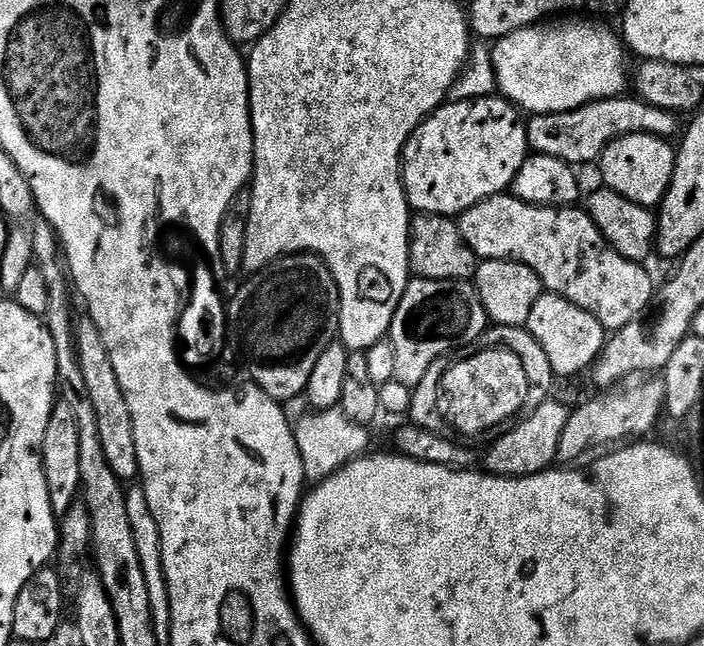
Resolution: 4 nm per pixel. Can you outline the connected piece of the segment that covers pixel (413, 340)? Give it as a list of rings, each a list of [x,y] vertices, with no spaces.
[[[409,279],[406,290],[392,314],[390,341],[392,340],[392,372],[400,384],[413,390],[422,382],[431,364],[436,359],[447,357],[455,348],[464,348],[467,344],[475,345],[483,332],[488,331],[490,321],[482,306],[475,283],[463,280],[421,280]]]

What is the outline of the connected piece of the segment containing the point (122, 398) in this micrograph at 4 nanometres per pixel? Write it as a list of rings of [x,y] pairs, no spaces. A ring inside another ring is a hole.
[[[87,314],[81,315],[81,320],[79,317],[74,327],[78,362],[82,366],[82,374],[90,390],[90,398],[94,401],[94,414],[98,414],[98,438],[102,438],[102,450],[106,454],[106,462],[110,462],[110,470],[114,470],[120,481],[135,481],[140,474],[140,463],[138,450],[134,446],[134,418],[130,418],[130,406],[126,402],[126,394],[122,394],[122,386],[118,386],[118,374],[114,374],[114,366],[110,363],[106,342],[102,342],[102,334],[98,334],[98,326],[94,326],[94,322]]]

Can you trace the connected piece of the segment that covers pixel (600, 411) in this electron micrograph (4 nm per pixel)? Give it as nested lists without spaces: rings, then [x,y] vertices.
[[[640,378],[617,390],[605,391],[597,400],[588,400],[581,408],[573,407],[569,411],[566,430],[562,430],[562,442],[558,446],[558,457],[561,461],[580,460],[595,448],[604,448],[607,444],[624,446],[637,438],[647,437],[644,435],[659,422],[663,410],[664,381],[660,378]]]

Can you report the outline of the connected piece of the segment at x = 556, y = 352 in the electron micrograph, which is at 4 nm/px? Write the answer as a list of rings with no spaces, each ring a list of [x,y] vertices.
[[[545,291],[538,302],[534,302],[526,327],[538,346],[542,346],[546,358],[550,358],[550,366],[557,377],[576,376],[587,368],[589,371],[599,360],[606,343],[606,330],[594,314],[550,291]]]

